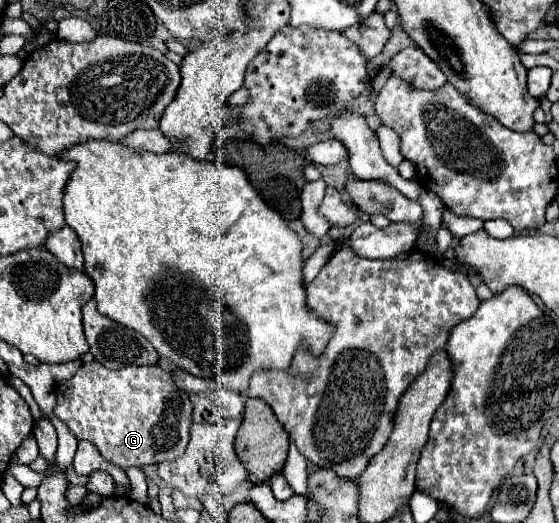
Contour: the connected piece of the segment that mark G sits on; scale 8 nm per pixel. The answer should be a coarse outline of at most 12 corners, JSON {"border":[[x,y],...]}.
{"border":[[83,363],[55,415],[107,461],[175,461],[193,405],[171,369]]}

